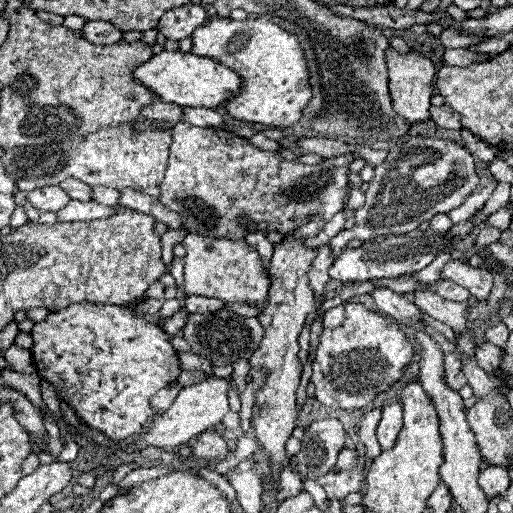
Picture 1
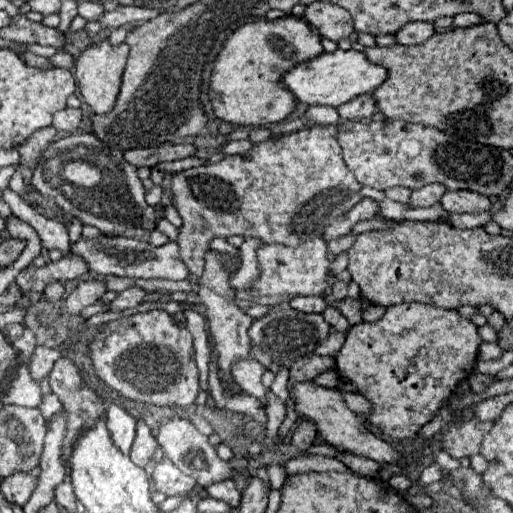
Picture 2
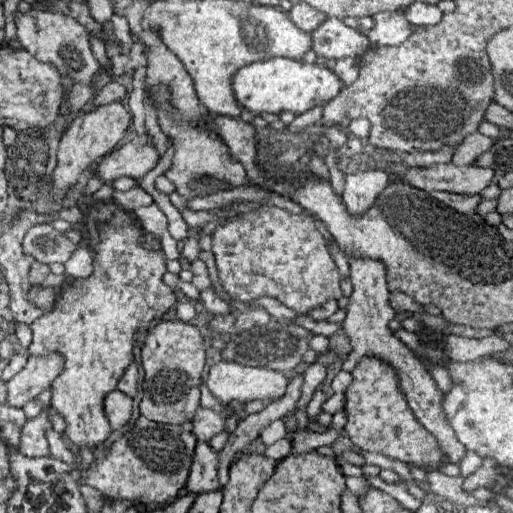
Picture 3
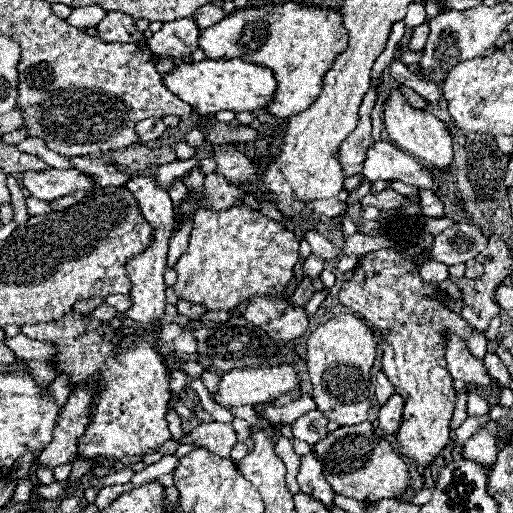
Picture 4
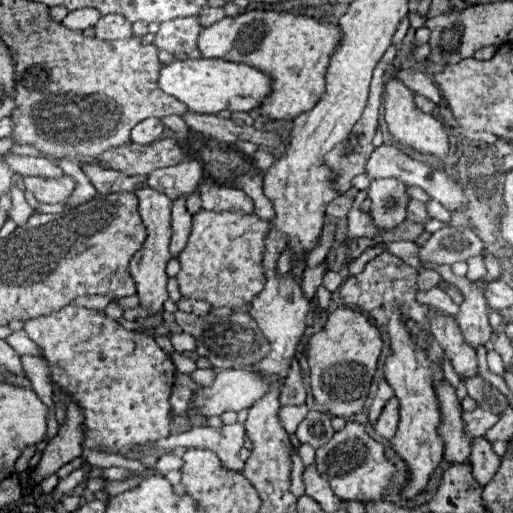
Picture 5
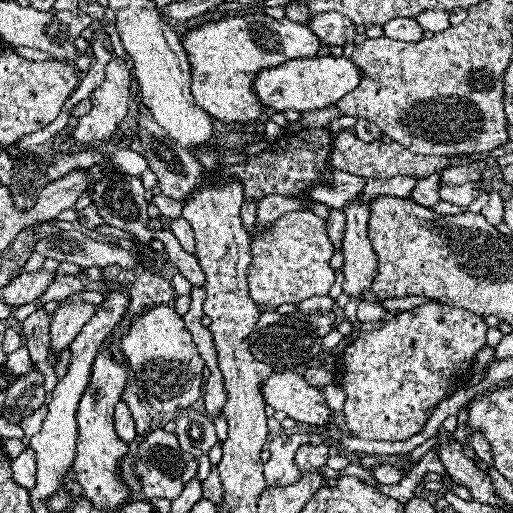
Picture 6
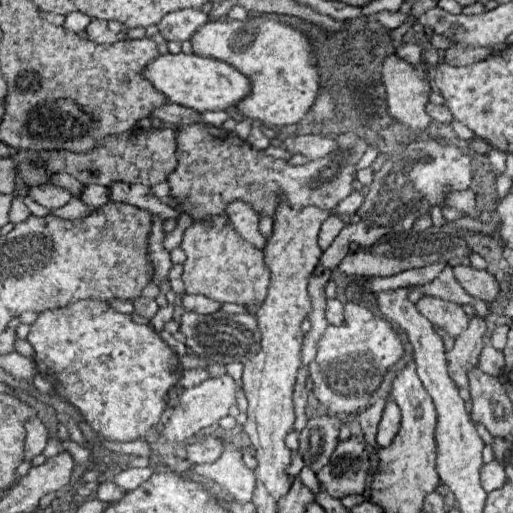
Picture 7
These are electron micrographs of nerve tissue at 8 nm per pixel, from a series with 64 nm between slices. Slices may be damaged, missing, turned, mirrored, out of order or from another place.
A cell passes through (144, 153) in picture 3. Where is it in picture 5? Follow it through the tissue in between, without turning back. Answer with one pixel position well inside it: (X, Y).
(386, 161)

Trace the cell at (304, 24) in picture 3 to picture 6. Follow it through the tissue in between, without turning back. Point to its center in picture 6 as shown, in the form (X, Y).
(295, 13)

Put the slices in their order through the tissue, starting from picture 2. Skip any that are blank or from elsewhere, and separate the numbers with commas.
2, 1, 7, 6, 5, 4, 3

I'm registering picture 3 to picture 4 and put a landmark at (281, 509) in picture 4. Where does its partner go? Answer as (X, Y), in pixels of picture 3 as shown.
(231, 509)

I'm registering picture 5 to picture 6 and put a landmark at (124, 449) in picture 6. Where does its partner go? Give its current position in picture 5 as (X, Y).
(388, 449)

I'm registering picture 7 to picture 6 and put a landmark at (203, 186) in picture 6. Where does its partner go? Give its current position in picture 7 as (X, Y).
(309, 186)

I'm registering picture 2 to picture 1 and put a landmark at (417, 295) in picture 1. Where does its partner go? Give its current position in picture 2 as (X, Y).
(95, 295)

